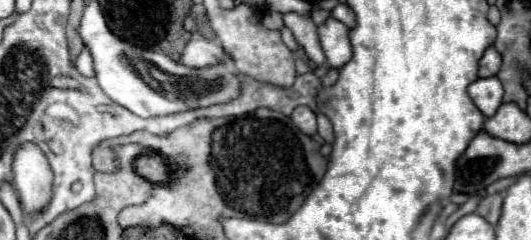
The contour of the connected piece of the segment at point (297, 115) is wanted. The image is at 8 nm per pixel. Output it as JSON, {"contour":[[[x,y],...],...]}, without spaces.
{"contour":[[[296,107],[292,113],[292,121],[294,125],[298,125],[298,129],[302,129],[302,133],[306,135],[316,133],[316,113],[310,107]]]}

